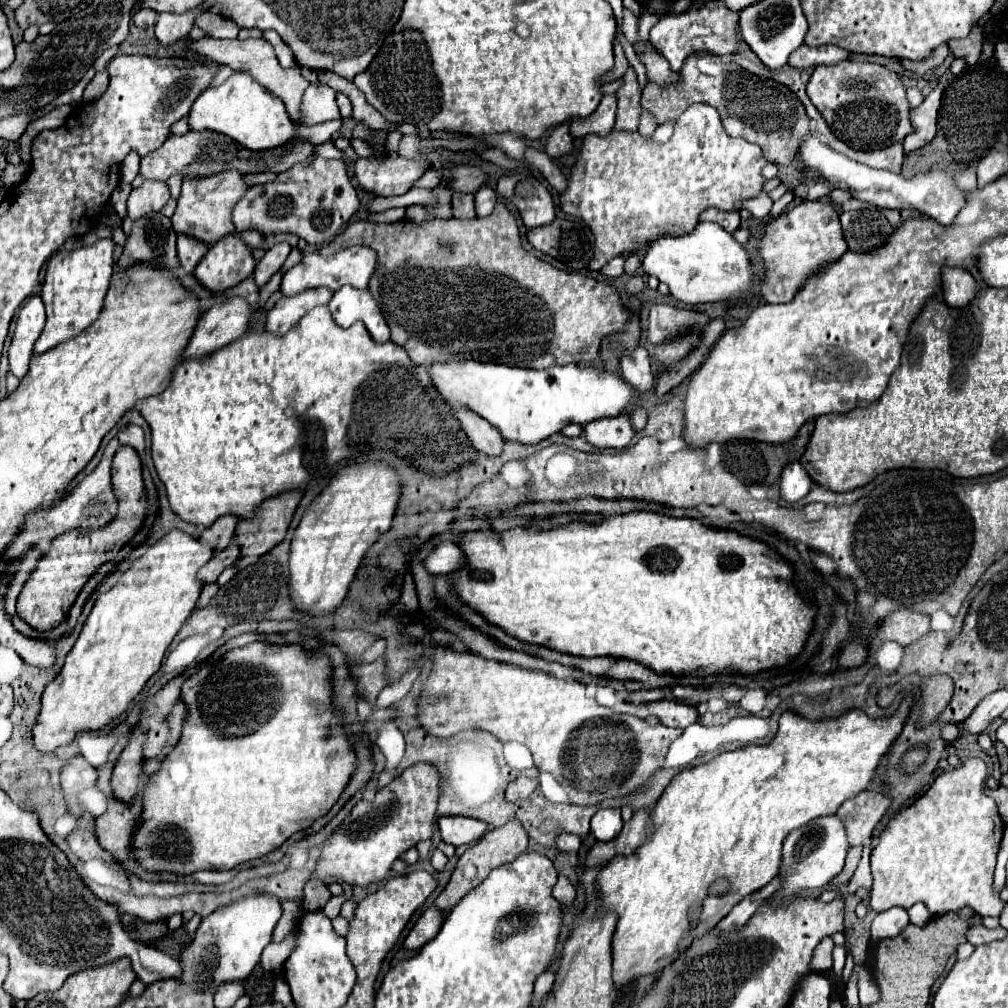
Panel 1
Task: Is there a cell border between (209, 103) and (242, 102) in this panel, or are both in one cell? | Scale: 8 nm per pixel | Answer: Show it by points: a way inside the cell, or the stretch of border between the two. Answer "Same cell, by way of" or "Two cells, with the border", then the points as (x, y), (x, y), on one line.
Same cell, by way of (225, 108)

